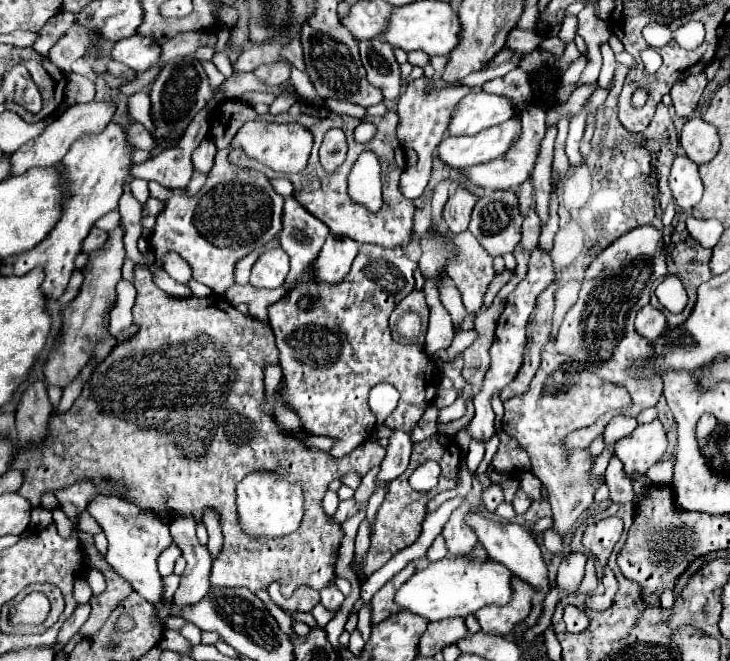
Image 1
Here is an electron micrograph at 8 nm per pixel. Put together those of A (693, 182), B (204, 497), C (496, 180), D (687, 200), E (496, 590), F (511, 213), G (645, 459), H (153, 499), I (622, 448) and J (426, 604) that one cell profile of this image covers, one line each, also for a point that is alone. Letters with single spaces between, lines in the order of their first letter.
A D
B H
C
E J
F
G I

